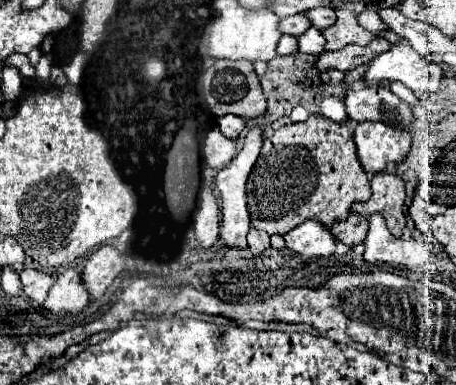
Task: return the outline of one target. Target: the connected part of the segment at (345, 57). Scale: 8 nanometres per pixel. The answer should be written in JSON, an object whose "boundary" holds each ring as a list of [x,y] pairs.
{"boundary":[[[375,38],[371,44],[367,46],[345,46],[343,50],[335,50],[335,52],[321,52],[317,56],[315,68],[319,72],[325,70],[341,70],[341,72],[349,72],[361,64],[371,62],[375,56],[387,52],[391,48],[391,44],[385,38]]]}

